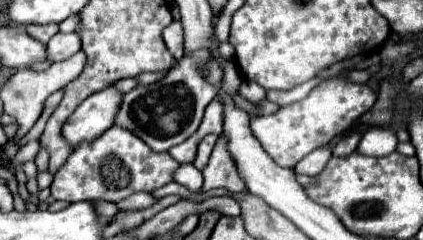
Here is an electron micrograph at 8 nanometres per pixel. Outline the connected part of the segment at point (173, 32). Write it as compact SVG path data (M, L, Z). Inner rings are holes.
M174 20L164 29L164 43L170 49L170 53L175 59L182 59L182 24L179 20Z

